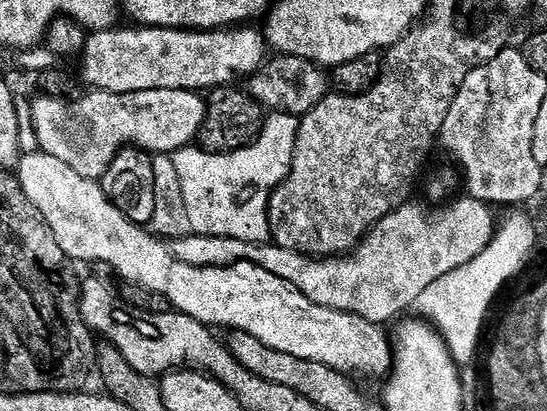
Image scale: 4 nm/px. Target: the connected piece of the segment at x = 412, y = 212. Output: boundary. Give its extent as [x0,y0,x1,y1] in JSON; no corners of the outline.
[171,199,495,326]

